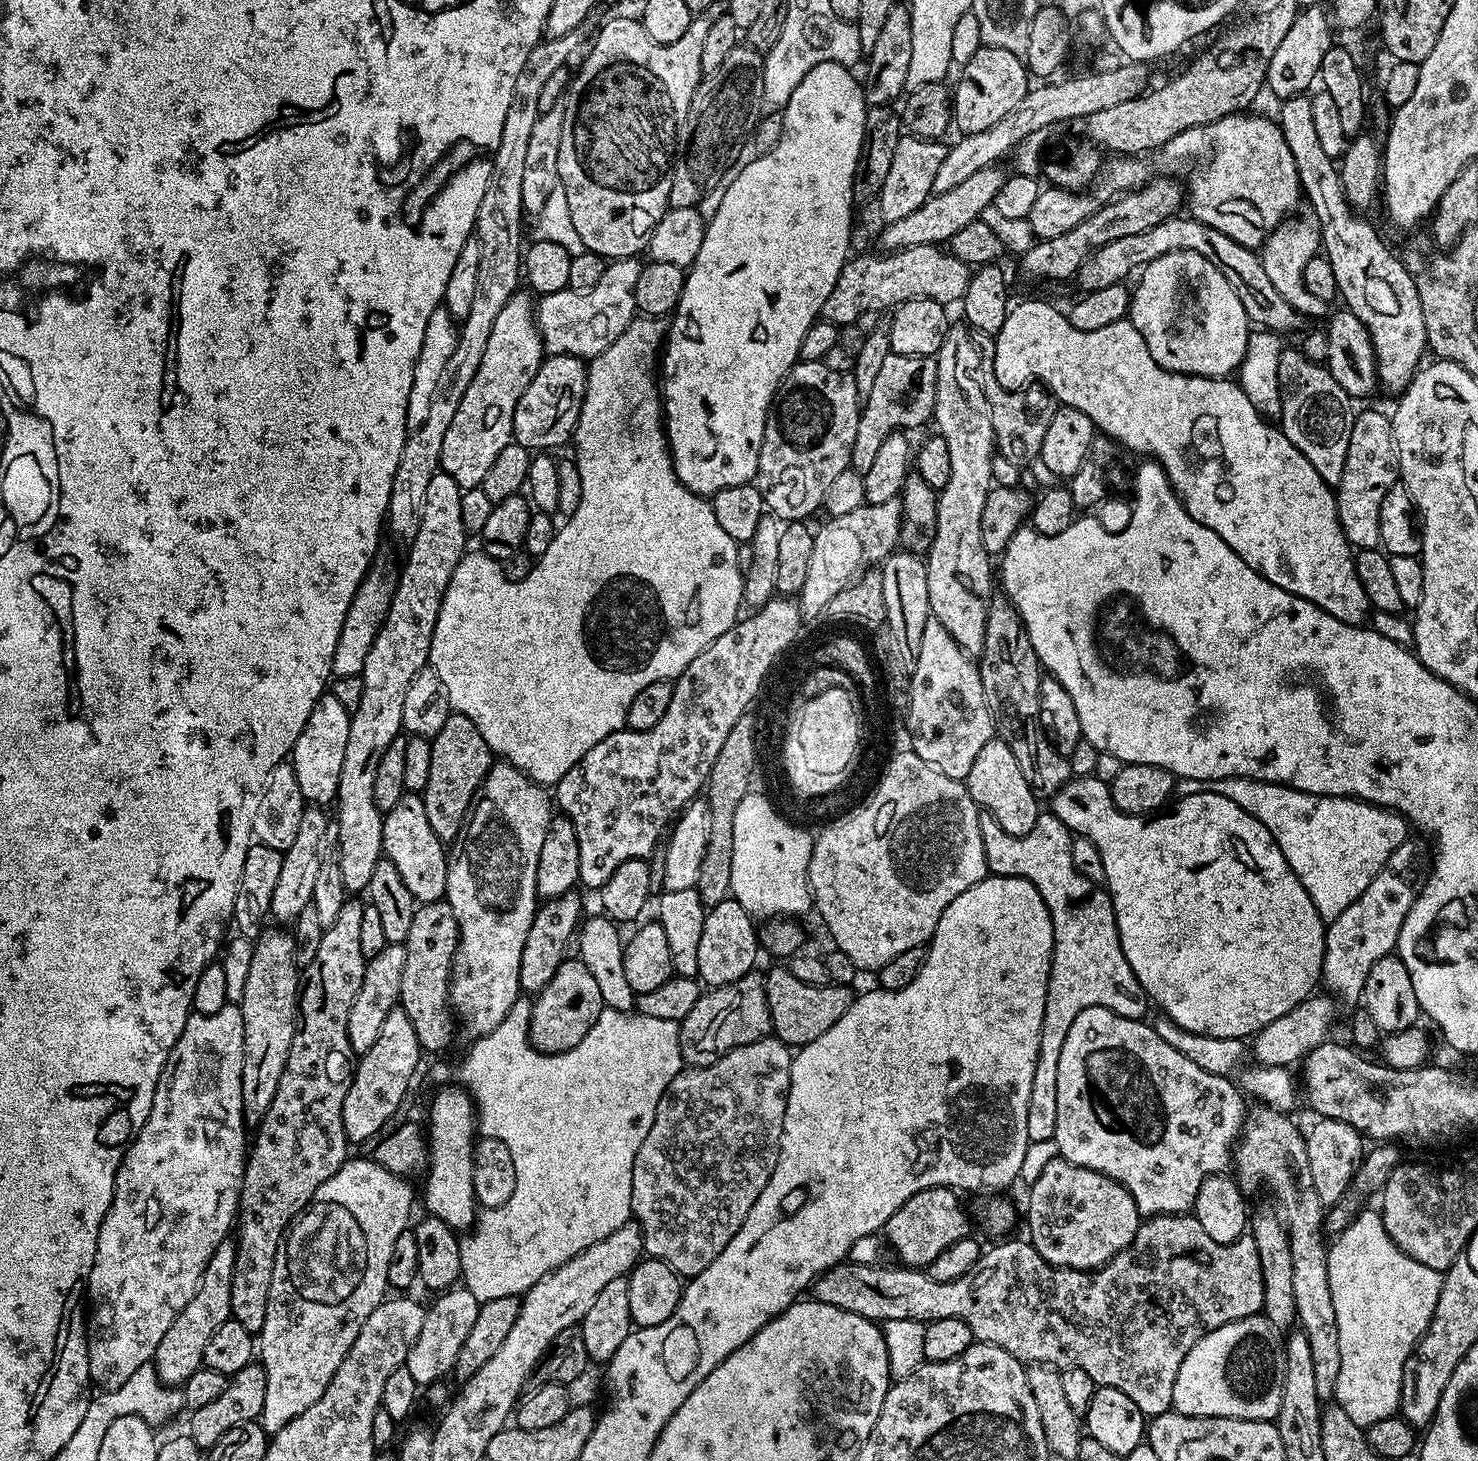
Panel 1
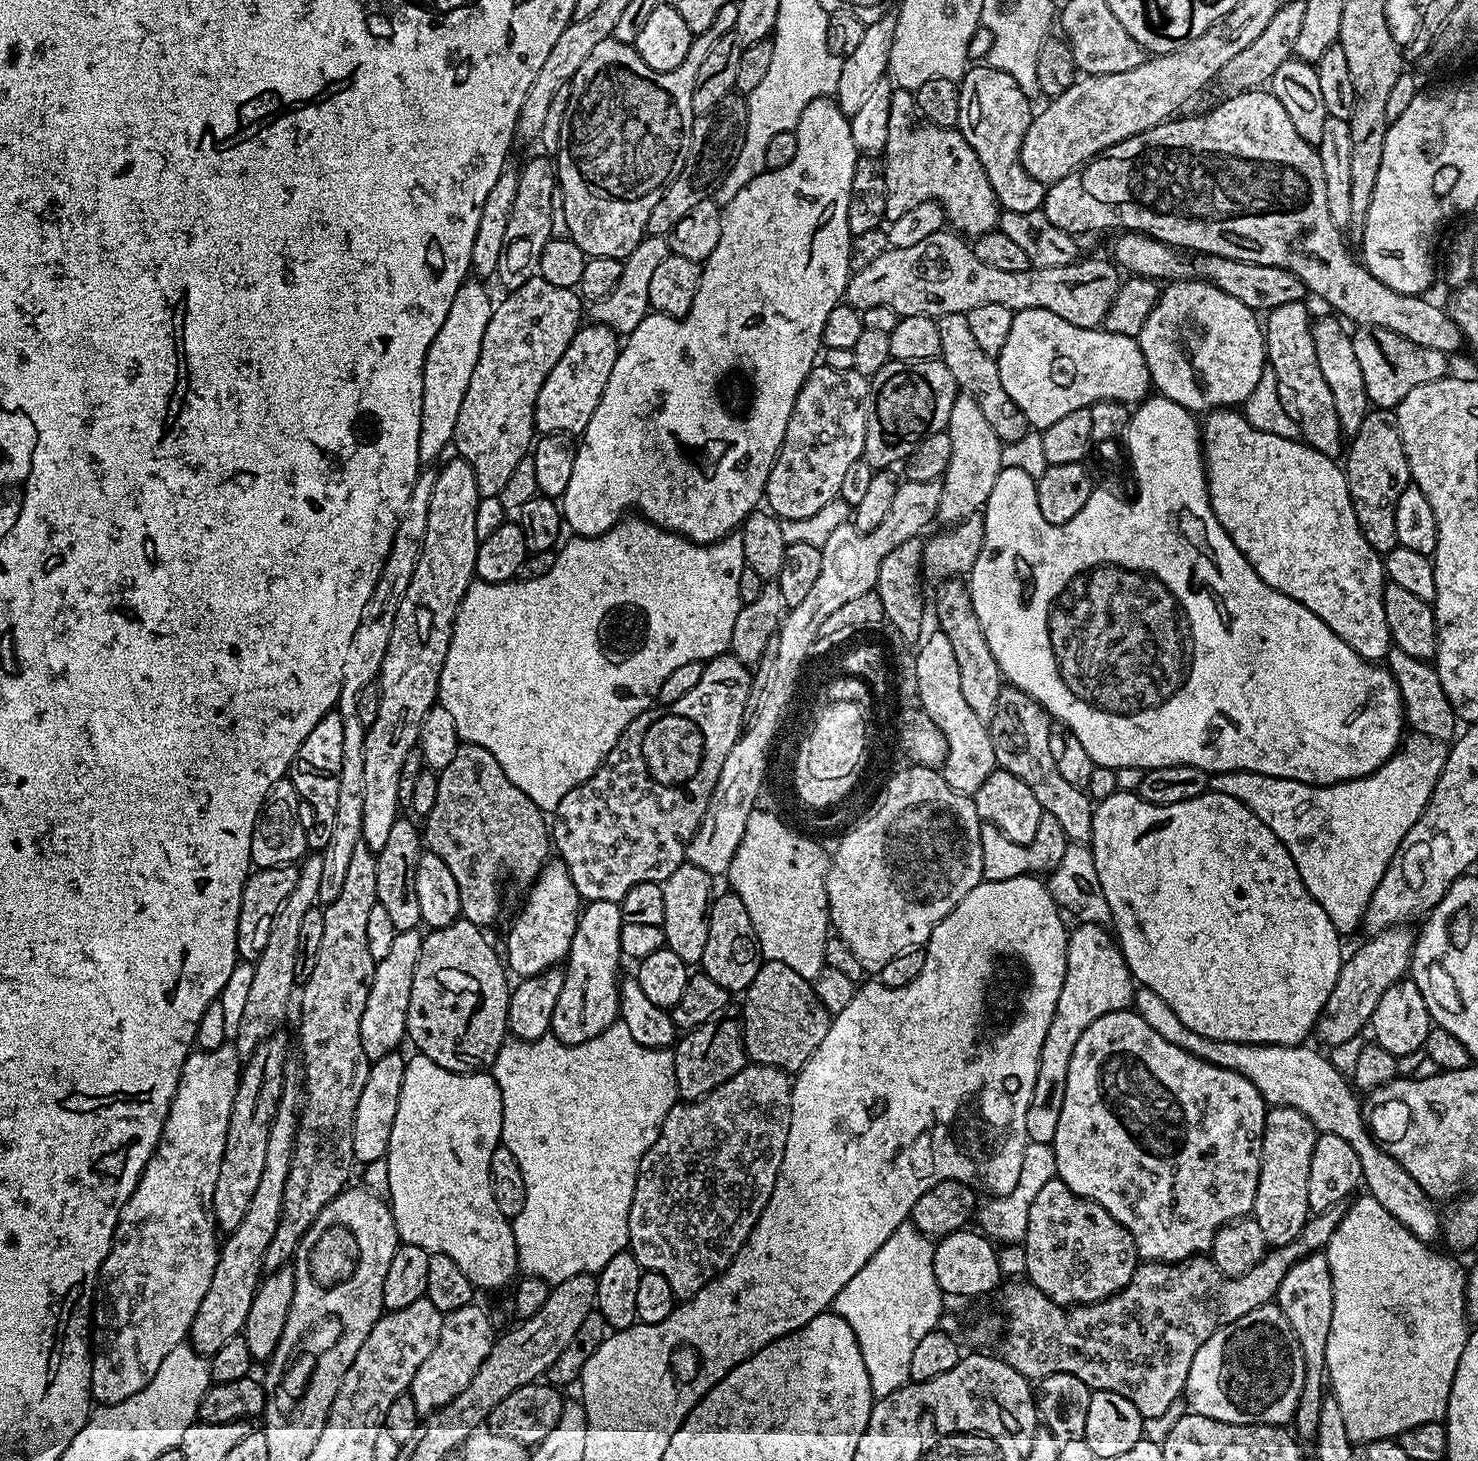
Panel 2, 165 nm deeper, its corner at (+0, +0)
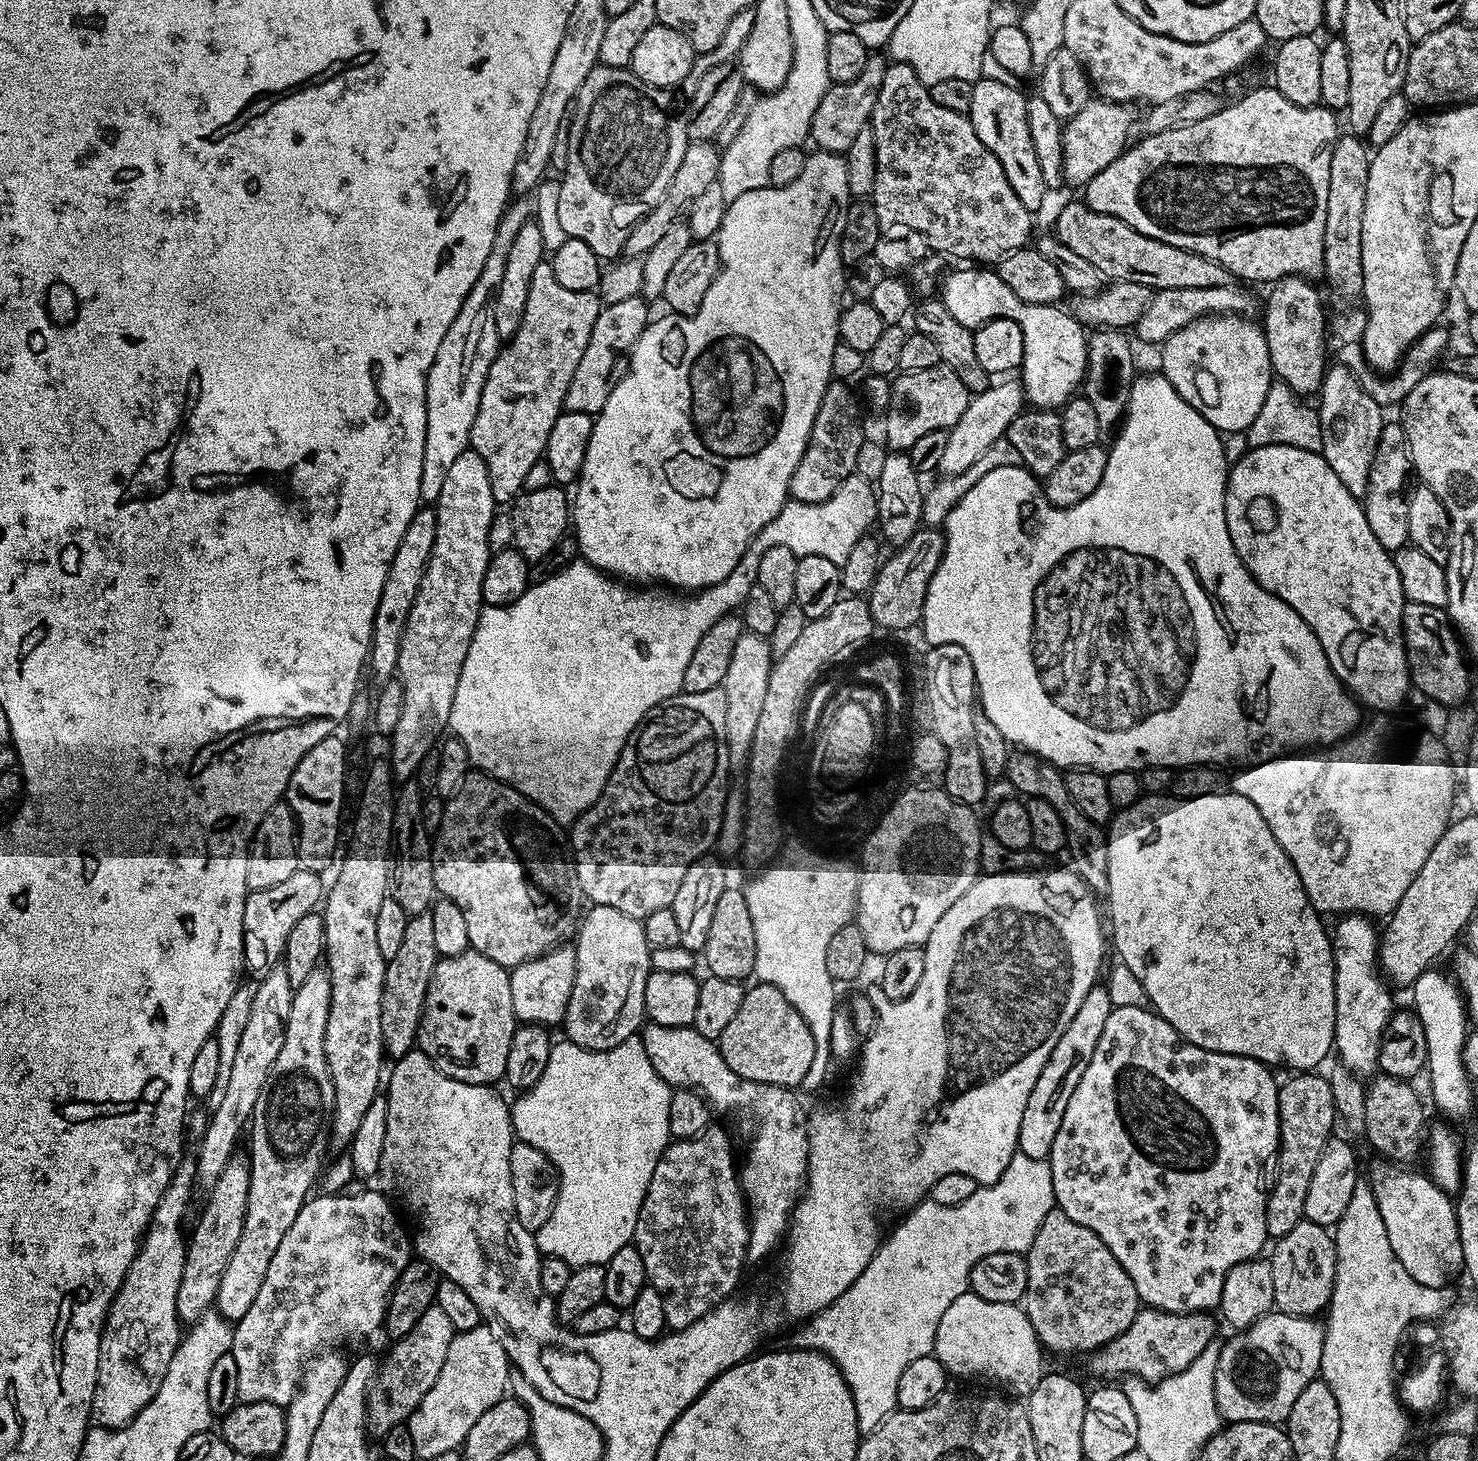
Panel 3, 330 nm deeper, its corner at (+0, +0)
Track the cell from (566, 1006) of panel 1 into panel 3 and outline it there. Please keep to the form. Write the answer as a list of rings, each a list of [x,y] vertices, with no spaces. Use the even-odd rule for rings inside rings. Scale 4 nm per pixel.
[[[601,904],[589,909],[583,913],[574,937],[576,977],[562,1031],[570,1043],[601,1052],[624,1044],[645,1023],[644,999],[646,978],[652,971],[652,949],[646,942],[643,923],[630,918],[630,914]]]

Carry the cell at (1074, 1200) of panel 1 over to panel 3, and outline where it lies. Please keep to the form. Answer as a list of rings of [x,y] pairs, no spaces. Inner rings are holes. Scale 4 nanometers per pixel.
[[[1054,1210],[1046,1214],[1034,1242],[1029,1246],[1028,1291],[1025,1292],[1022,1307],[1034,1326],[1036,1337],[1049,1353],[1061,1352],[1072,1356],[1075,1352],[1091,1354],[1106,1346],[1118,1334],[1134,1322],[1142,1305],[1130,1274],[1122,1270],[1122,1262],[1110,1254],[1106,1242],[1078,1226],[1074,1218]],[[1049,1348],[1049,1349],[1048,1349]]]

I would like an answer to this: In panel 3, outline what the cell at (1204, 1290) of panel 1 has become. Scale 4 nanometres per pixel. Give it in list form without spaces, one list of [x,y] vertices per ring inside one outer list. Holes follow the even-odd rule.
[[[1141,1307],[1134,1322],[1130,1322],[1118,1338],[1087,1357],[1088,1368],[1096,1376],[1137,1376],[1139,1380],[1156,1384],[1186,1370],[1186,1366],[1190,1366],[1206,1346],[1214,1343],[1217,1339],[1215,1319],[1217,1317],[1207,1311],[1163,1312],[1157,1308]]]

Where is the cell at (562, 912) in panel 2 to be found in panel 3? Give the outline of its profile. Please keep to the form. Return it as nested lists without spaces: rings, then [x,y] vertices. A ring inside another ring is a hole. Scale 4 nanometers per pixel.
[[[575,943],[560,944],[546,954],[522,962],[509,971],[508,977],[514,1014],[520,1024],[563,1025],[566,1006],[570,1002],[570,994],[574,990],[576,977]]]

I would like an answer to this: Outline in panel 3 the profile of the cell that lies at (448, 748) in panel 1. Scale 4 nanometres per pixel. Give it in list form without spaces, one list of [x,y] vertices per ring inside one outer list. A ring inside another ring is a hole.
[[[479,770],[469,774],[457,792],[447,797],[440,828],[434,833],[434,839],[432,840],[432,869],[434,870],[437,893],[443,899],[454,902],[454,906],[458,906],[458,910],[462,910],[462,914],[466,918],[466,934],[468,935],[471,951],[486,954],[486,958],[498,962],[498,966],[509,970],[514,969],[522,962],[546,954],[560,944],[569,943],[578,931],[578,921],[582,916],[582,907],[580,908],[582,897],[578,886],[576,867],[572,861],[569,845],[566,843],[565,829],[557,824],[556,819],[545,808],[529,800],[527,796],[523,796],[517,788],[511,788],[509,784],[495,780],[493,776]]]

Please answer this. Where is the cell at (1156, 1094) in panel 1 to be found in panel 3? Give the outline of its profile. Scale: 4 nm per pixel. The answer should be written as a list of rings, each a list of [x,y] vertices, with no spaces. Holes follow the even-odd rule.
[[[1113,1007],[1110,1018],[1106,1018],[1106,1027],[1102,1029],[1102,1038],[1098,1038],[1098,1046],[1094,1046],[1090,1066],[1086,1066],[1085,1072],[1082,1073],[1082,1082],[1078,1082],[1078,1086],[1074,1086],[1074,1095],[1070,1097],[1070,1103],[1066,1106],[1062,1126],[1058,1126],[1058,1135],[1054,1138],[1054,1146],[1052,1152],[1048,1155],[1047,1161],[1048,1165],[1052,1167],[1056,1208],[1064,1212],[1066,1218],[1074,1218],[1074,1222],[1078,1222],[1078,1226],[1086,1226],[1086,1230],[1094,1230],[1094,1234],[1098,1234],[1098,1238],[1102,1238],[1102,1242],[1106,1242],[1110,1254],[1114,1254],[1114,1258],[1118,1258],[1118,1262],[1122,1262],[1122,1270],[1126,1270],[1126,1274],[1130,1274],[1130,1282],[1134,1282],[1134,1290],[1138,1290],[1141,1305],[1157,1308],[1163,1312],[1202,1312],[1219,1309],[1220,1299],[1222,1298],[1222,1282],[1226,1282],[1226,1274],[1230,1274],[1230,1270],[1242,1262],[1257,1259],[1263,1253],[1260,1251],[1263,1250],[1264,1243],[1269,1243],[1270,1237],[1266,1230],[1266,1202],[1268,1201],[1270,1185],[1276,1174],[1276,1154],[1280,1150],[1280,1119],[1278,1118],[1278,1094],[1280,1090],[1278,1080],[1272,1077],[1272,1072],[1273,1069],[1260,1060],[1235,1056],[1234,1054],[1211,1052],[1205,1048],[1189,1044],[1183,1036],[1176,1033],[1174,1026],[1170,1026],[1170,1022],[1166,1022],[1160,1017],[1160,1013],[1151,1007]]]

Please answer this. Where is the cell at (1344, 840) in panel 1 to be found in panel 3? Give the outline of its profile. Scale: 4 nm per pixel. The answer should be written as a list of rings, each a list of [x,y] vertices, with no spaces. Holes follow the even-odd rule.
[[[1415,722],[1409,724],[1372,724],[1364,733],[1353,735],[1345,739],[1339,746],[1331,750],[1324,750],[1321,756],[1316,754],[1289,754],[1280,756],[1276,760],[1267,760],[1261,764],[1244,766],[1239,769],[1237,776],[1233,775],[1230,780],[1231,791],[1236,792],[1242,798],[1254,802],[1258,814],[1270,831],[1274,834],[1276,844],[1286,850],[1290,862],[1294,862],[1294,870],[1298,870],[1298,878],[1302,878],[1302,886],[1315,906],[1317,913],[1336,912],[1335,914],[1355,914],[1369,918],[1388,918],[1403,894],[1409,889],[1415,876],[1426,863],[1426,858],[1434,849],[1435,843],[1443,836],[1443,832],[1449,826],[1452,812],[1452,803],[1458,800],[1458,768],[1448,761],[1448,752],[1444,749],[1444,740],[1439,736],[1428,733]]]

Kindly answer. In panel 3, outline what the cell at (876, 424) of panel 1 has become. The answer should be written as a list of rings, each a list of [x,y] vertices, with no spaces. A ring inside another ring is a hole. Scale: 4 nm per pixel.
[[[942,363],[930,366],[930,370],[897,375],[891,381],[891,396],[883,413],[883,439],[887,447],[892,450],[911,450],[914,442],[918,442],[918,438],[923,438],[925,434],[930,434],[930,430],[954,427],[958,418],[966,414],[969,399],[970,393],[962,378],[958,378],[950,366]]]

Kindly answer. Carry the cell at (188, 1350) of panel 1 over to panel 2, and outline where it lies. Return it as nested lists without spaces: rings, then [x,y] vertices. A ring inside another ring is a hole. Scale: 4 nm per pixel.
[[[292,1058],[284,1066],[284,1089],[280,1105],[274,1114],[274,1122],[270,1126],[270,1139],[266,1146],[266,1167],[262,1169],[258,1191],[255,1192],[254,1199],[250,1201],[250,1210],[246,1210],[246,1218],[242,1218],[242,1222],[238,1222],[235,1230],[223,1237],[214,1266],[214,1278],[210,1278],[210,1290],[206,1290],[206,1298],[202,1298],[202,1306],[198,1306],[198,1314],[194,1314],[190,1343],[205,1358],[213,1356],[224,1343],[230,1342],[230,1338],[239,1336],[244,1331],[246,1314],[250,1314],[250,1306],[254,1302],[256,1289],[262,1279],[264,1255],[270,1246],[270,1238],[274,1238],[274,1230],[278,1230],[278,1222],[282,1214],[282,1194],[286,1190],[286,1178],[290,1174],[290,1162],[296,1145],[296,1127],[300,1121],[303,1098],[304,1066],[299,1059]]]

